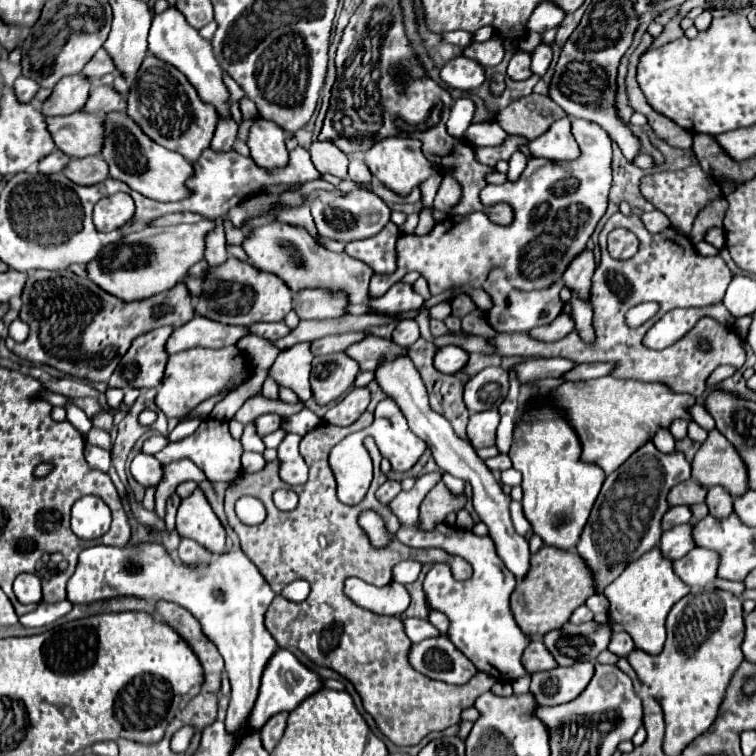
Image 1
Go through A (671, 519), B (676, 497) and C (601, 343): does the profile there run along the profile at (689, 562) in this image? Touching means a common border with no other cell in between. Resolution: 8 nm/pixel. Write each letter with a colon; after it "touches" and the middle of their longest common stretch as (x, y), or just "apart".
A: apart
B: apart
C: apart

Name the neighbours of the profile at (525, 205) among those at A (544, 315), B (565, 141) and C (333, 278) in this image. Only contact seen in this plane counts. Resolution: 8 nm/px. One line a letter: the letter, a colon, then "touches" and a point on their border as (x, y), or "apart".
A: touches (513, 284)
B: touches (565, 160)
C: touches (368, 286)

